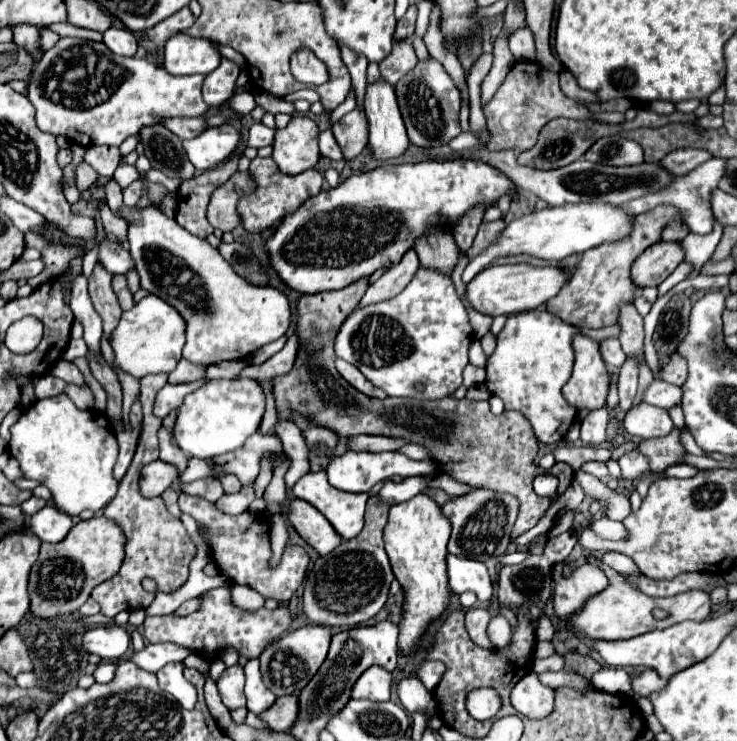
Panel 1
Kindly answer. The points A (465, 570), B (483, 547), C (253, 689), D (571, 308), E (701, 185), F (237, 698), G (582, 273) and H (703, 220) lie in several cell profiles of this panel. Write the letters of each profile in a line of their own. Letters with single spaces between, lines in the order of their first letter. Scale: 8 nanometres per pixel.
A
B
C
D G
E H
F

